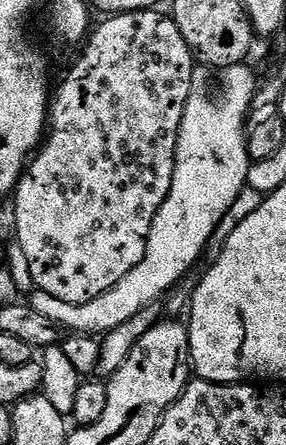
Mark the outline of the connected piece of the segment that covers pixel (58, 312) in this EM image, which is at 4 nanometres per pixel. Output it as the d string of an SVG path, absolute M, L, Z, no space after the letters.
M253 86L225 88L218 96L212 96L205 88L194 87L177 139L171 190L153 219L143 262L91 302L72 304L52 294L34 291L27 303L42 320L70 328L68 331L73 334L104 334L115 330L115 326L123 326L123 322L131 322L135 314L154 307L161 295L172 293L180 285L177 283L192 270L201 251L204 253L208 249L211 234L219 226L223 214L231 210L231 202L235 202L247 187L251 159L246 140L246 117L256 92Z

